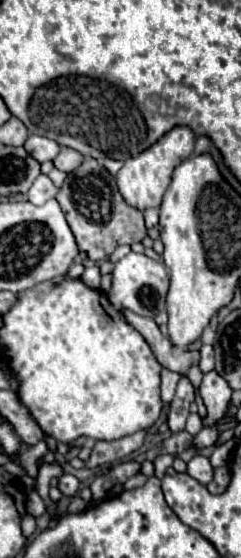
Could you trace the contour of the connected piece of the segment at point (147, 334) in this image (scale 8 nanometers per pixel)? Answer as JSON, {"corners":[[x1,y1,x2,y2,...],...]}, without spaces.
{"corners":[[128,309,122,311,126,321,146,339,146,343,150,345,152,353,156,355,158,363,170,371,176,371,180,375,188,373,192,365,198,365,198,359,200,359,200,353,196,349,180,349,180,347,174,347,168,337,164,337,158,329,158,325,154,323,154,319,150,317,140,317]]}

